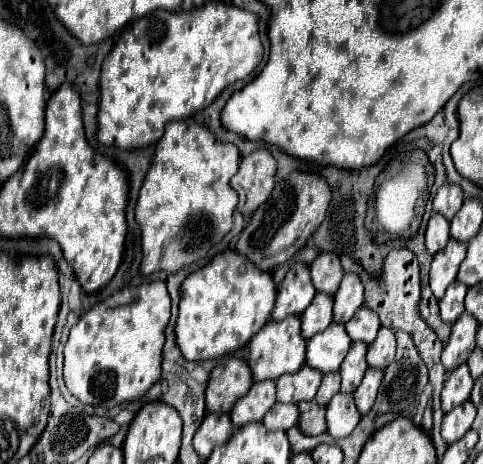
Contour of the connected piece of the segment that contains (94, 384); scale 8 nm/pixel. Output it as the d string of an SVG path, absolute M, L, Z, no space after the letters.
M163 281L143 283L139 287L123 287L105 301L83 313L77 325L71 327L69 341L65 345L65 385L73 397L87 405L101 405L111 409L125 401L135 401L145 395L161 377L161 353L165 345L165 327L169 323L171 297Z

